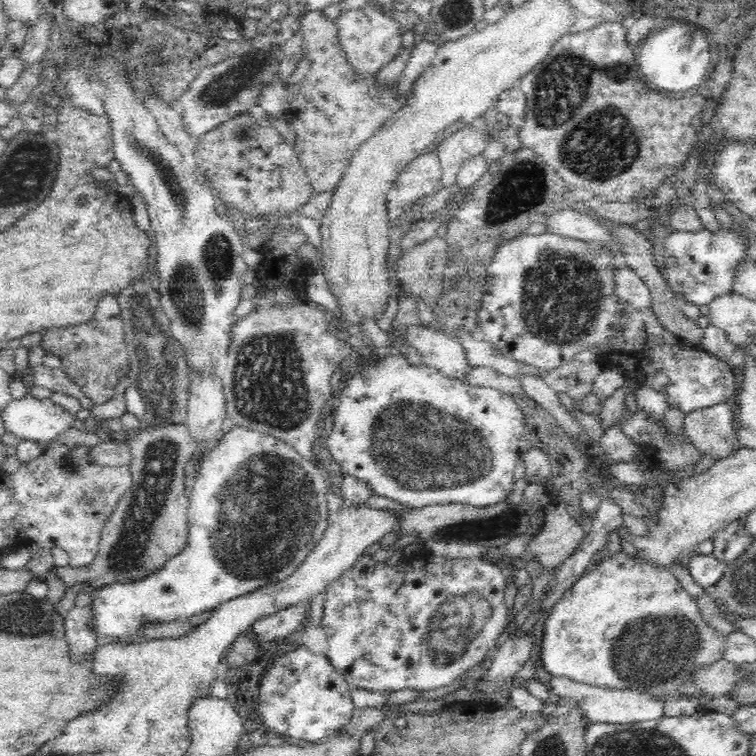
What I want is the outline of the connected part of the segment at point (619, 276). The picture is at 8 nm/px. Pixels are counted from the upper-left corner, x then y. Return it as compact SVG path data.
M616 267L613 270L614 294L618 299L632 303L634 307L650 307L650 287L629 267Z

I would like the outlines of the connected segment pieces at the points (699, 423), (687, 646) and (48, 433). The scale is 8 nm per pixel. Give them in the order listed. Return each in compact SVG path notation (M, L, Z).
M732 400L716 404L714 407L708 407L694 412L690 412L684 418L683 434L689 442L697 448L702 455L710 454L712 458L728 458L734 452L738 452L743 446L738 440L738 429L734 423L734 410L737 405Z
M625 553L599 560L588 569L588 571L578 579L568 590L564 591L562 599L553 607L544 625L544 636L540 646L540 661L546 672L552 677L571 678L576 682L586 683L592 686L616 689L632 689L650 694L660 700L671 698L676 695L676 690L686 684L692 683L692 676L695 671L700 671L703 667L712 667L718 662L725 661L725 653L728 650L729 636L717 630L707 622L703 611L699 608L696 598L693 598L688 591L682 588L682 584L668 567L656 565L652 561L631 557Z
M28 394L13 399L3 408L1 418L6 432L18 438L48 443L72 430L78 414L68 412L64 406L49 398L36 398Z

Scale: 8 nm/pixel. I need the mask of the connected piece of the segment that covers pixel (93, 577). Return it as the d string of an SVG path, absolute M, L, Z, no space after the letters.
M172 424L166 428L144 426L127 439L132 447L133 484L104 524L96 558L82 568L66 565L53 569L67 588L88 583L96 589L116 582L130 584L144 580L162 570L170 558L176 558L190 546L187 516L190 503L184 486L184 467L198 442L192 440L186 424Z

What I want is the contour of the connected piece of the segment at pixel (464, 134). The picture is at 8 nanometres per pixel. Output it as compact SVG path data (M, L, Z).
M469 125L446 138L437 147L436 152L440 158L444 188L452 188L457 183L461 167L472 156L482 154L489 141L486 132L481 133L478 129Z

